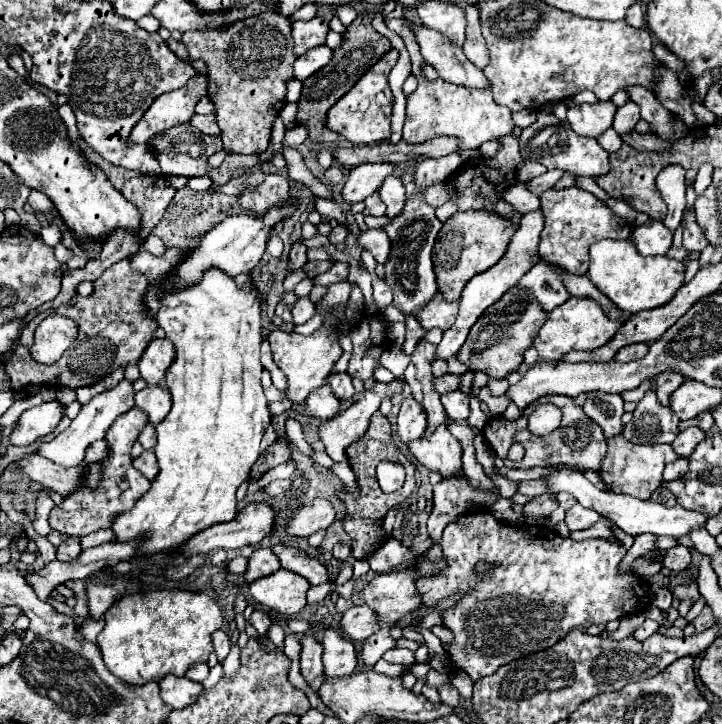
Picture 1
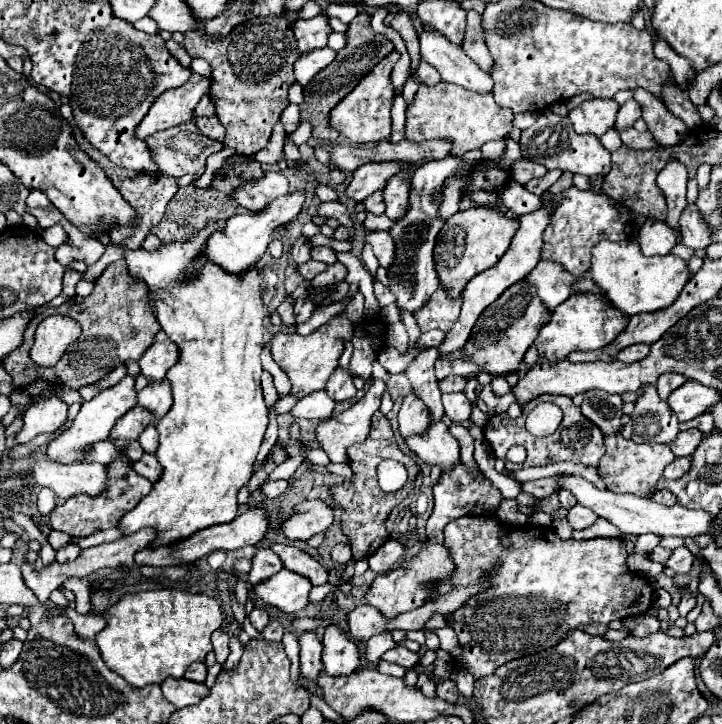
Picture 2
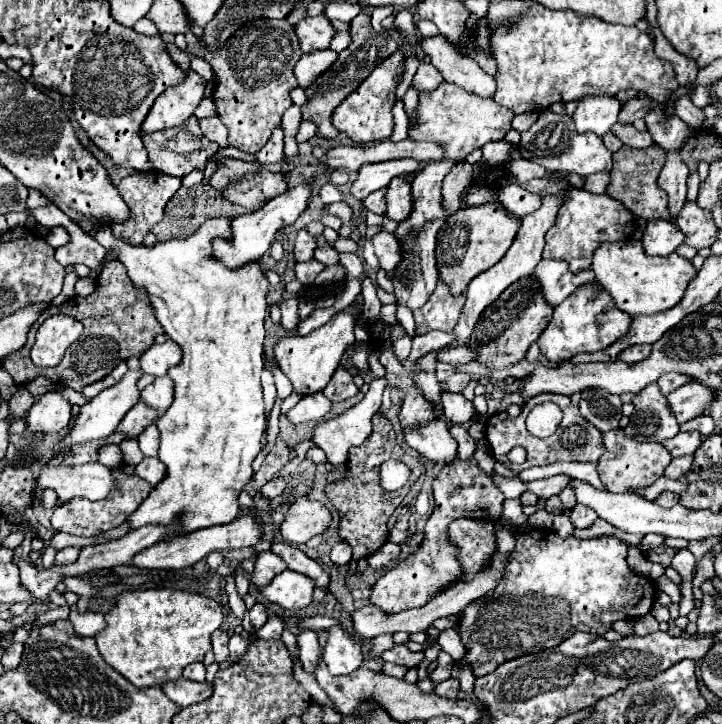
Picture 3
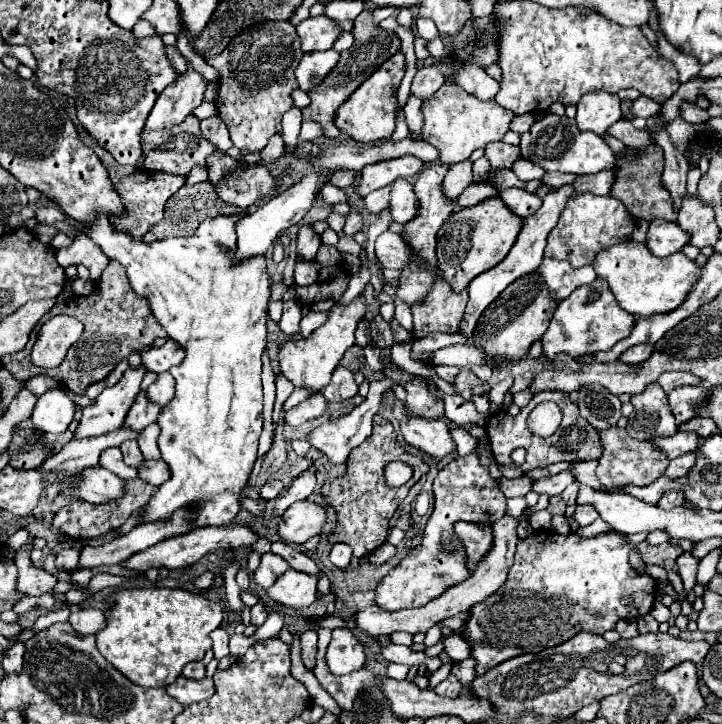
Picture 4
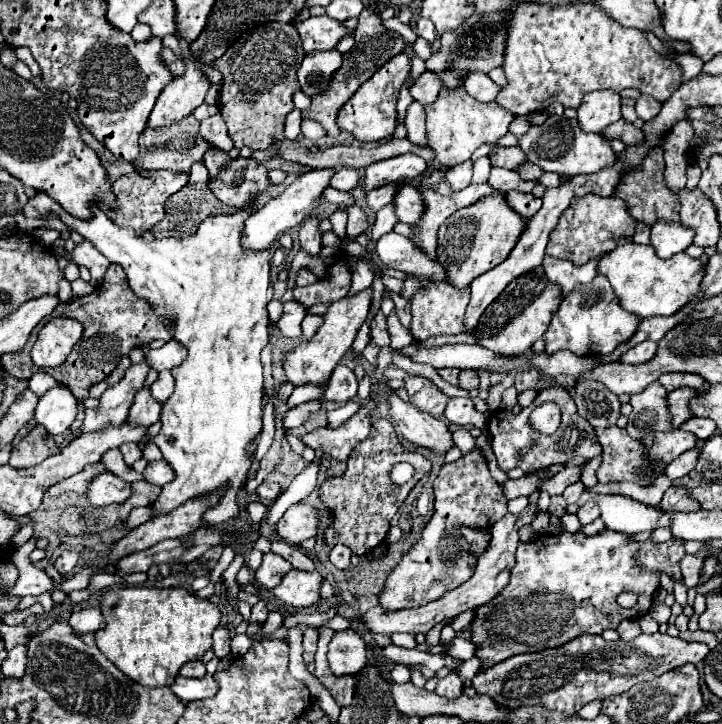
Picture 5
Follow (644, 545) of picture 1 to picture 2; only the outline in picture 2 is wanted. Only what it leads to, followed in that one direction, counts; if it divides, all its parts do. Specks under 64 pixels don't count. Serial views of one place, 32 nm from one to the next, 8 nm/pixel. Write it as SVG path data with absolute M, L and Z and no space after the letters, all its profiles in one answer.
M644 534L644 536L638 538L638 542L634 546L634 552L636 554L648 554L648 552L652 552L660 544L660 540L662 538L656 536L656 534Z

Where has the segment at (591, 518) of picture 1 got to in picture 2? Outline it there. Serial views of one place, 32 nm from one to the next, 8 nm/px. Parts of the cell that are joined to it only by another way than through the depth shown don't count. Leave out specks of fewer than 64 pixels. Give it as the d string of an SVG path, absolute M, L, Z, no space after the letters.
M576 504L574 508L568 510L568 522L574 530L582 530L582 528L588 528L592 526L594 522L598 520L596 512L592 512L590 508L584 508L582 504Z

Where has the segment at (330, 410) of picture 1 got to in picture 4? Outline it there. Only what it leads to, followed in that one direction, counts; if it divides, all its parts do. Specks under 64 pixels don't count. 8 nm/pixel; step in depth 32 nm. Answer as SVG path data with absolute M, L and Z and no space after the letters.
M316 394L304 402L300 402L298 406L294 406L292 410L288 410L284 414L284 422L290 424L290 426L300 426L304 424L306 420L312 420L312 418L318 418L326 412L326 398L322 394Z

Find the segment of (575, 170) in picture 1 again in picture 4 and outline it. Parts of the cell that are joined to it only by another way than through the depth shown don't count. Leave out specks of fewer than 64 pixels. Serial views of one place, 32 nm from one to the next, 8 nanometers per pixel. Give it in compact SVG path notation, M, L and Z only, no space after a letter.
M546 114L544 120L534 122L532 128L522 134L520 150L526 160L542 166L544 170L558 170L568 174L596 174L600 170L614 168L616 164L616 154L602 136L596 136L594 132L580 132L574 120L556 114Z

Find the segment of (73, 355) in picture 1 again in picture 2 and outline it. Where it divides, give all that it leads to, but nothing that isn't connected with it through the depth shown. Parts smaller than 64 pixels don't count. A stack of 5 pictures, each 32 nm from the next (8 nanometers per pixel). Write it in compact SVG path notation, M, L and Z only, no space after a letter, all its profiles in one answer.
M124 260L112 262L102 272L102 276L96 280L96 288L90 296L86 296L86 298L74 296L60 308L46 308L42 314L44 316L64 314L64 316L74 318L76 322L82 324L82 336L74 344L68 346L60 364L56 364L52 368L36 366L30 358L30 346L34 344L34 332L38 326L38 322L34 318L24 334L24 344L2 360L2 366L12 376L16 390L26 388L28 384L36 382L38 378L44 378L52 384L64 384L74 390L80 390L82 386L102 380L118 364L128 362L128 360L138 360L142 356L142 352L150 348L150 344L154 342L154 336L160 332L160 324L154 316L154 308L150 308L148 290L144 284L138 284L136 280L132 280L132 276L128 274L128 268L124 266Z

